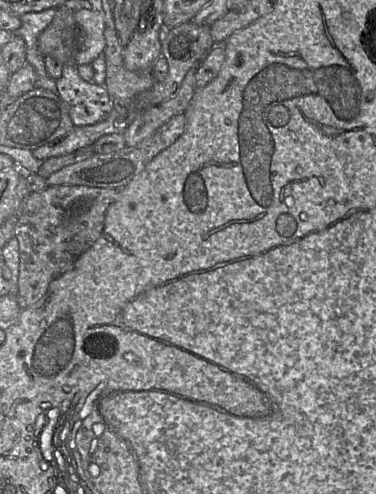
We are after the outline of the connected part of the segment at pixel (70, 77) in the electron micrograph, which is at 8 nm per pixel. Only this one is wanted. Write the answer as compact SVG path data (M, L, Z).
M67 63L62 67L61 76L56 80L57 94L67 103L74 126L87 126L104 120L113 109L113 100L104 85L86 82L78 73L75 63Z

